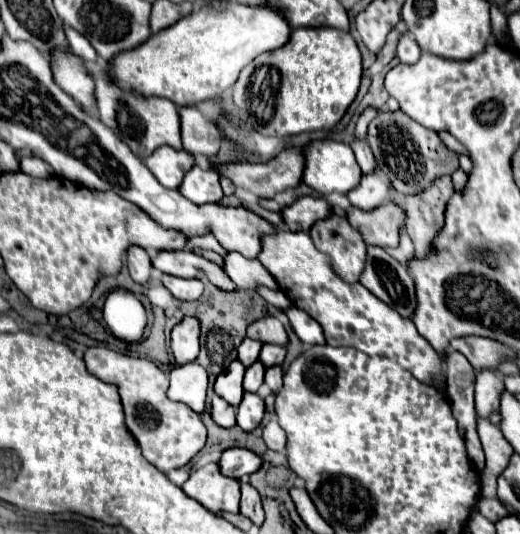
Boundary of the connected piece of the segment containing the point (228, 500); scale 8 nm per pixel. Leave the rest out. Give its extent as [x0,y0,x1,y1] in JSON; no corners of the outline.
[183,463,239,513]

